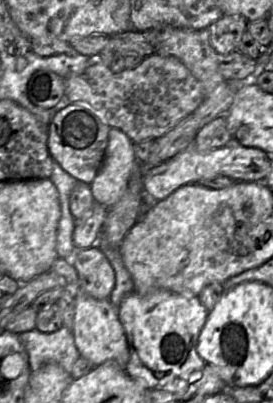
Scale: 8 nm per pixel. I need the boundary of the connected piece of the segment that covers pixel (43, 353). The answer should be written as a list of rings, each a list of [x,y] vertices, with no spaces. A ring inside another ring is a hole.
[[[64,326],[52,333],[43,333],[34,328],[18,336],[28,354],[32,371],[54,362],[70,373],[80,358],[73,332]]]

